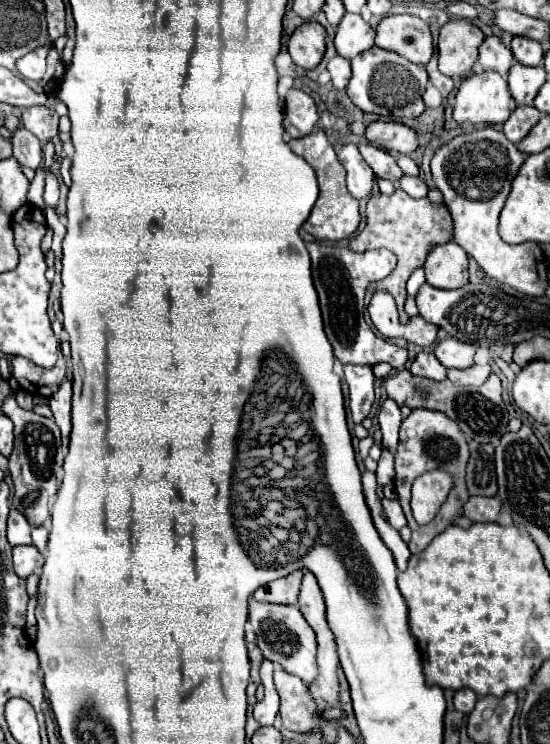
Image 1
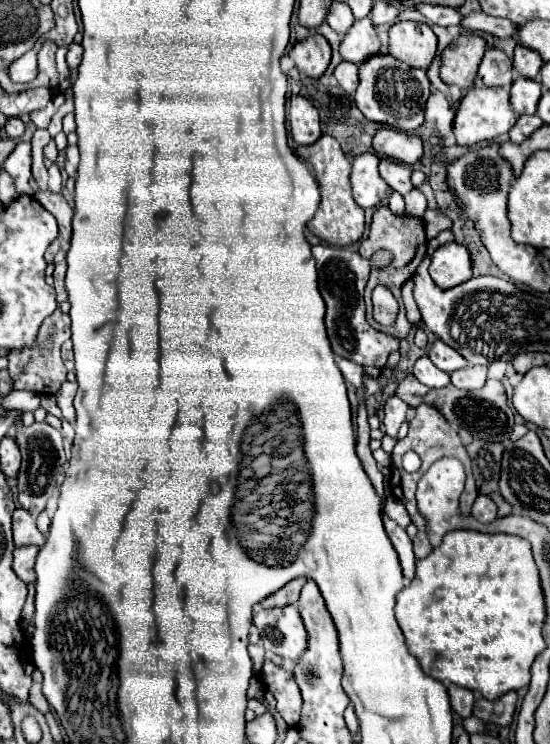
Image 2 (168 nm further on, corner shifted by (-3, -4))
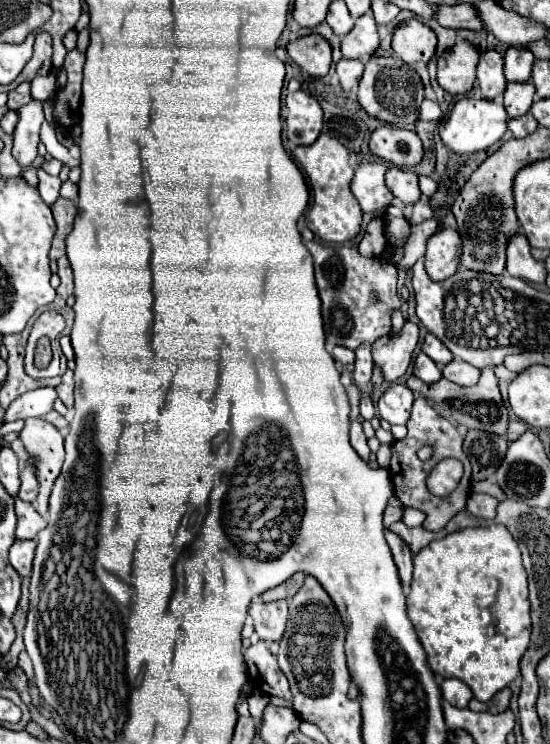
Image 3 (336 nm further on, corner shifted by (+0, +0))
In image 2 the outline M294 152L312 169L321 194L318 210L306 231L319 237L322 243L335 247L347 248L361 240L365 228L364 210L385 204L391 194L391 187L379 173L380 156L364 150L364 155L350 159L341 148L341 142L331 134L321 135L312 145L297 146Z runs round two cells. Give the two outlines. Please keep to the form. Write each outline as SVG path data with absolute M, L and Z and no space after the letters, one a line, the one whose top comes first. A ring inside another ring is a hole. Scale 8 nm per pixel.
M323 134L316 143L297 146L294 152L312 169L321 194L318 210L307 224L306 231L319 237L322 243L335 247L347 248L361 240L365 228L365 209L361 209L351 195L352 164L349 155L341 148L341 142L331 134Z
M366 150L362 152L364 155L351 159L351 195L361 209L375 209L386 203L391 187L380 176L380 156Z

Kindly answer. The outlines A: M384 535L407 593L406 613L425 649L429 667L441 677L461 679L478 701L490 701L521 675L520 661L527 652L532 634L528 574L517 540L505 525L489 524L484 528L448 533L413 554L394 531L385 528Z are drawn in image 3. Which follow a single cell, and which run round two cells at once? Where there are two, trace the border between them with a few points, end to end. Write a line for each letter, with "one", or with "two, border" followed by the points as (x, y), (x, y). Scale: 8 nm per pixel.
A: two, border (414, 554), (412, 573), (408, 592)

